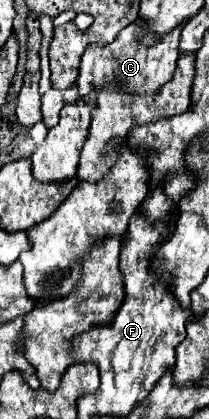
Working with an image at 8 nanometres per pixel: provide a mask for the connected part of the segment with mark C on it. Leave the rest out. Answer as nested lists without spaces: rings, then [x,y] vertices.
[[[136,24],[126,26],[112,44],[104,48],[90,48],[82,62],[80,62],[80,76],[76,80],[78,84],[78,94],[86,96],[88,92],[96,90],[118,90],[122,88],[128,94],[154,94],[158,88],[162,88],[174,74],[176,60],[178,60],[178,38],[180,38],[180,28],[174,28],[166,36],[162,36],[154,46],[146,48],[138,44],[138,32],[140,28]]]

